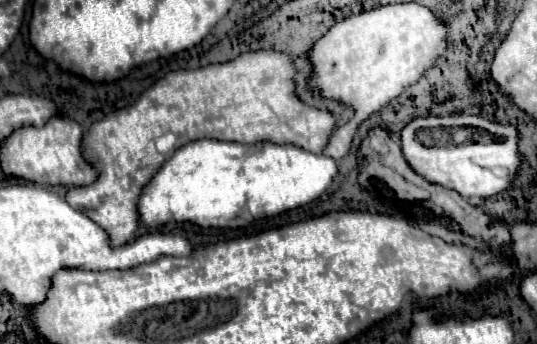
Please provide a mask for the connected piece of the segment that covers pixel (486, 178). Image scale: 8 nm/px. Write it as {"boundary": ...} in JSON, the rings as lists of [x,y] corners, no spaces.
{"boundary":[[[452,114],[452,116],[428,116],[428,118],[414,118],[410,124],[406,124],[400,132],[402,142],[402,154],[406,156],[406,162],[414,172],[418,172],[424,180],[430,180],[430,184],[440,184],[446,188],[456,190],[462,198],[488,198],[494,196],[512,182],[512,174],[520,166],[518,156],[518,134],[512,126],[496,124],[484,116],[472,116],[472,114]]]}

